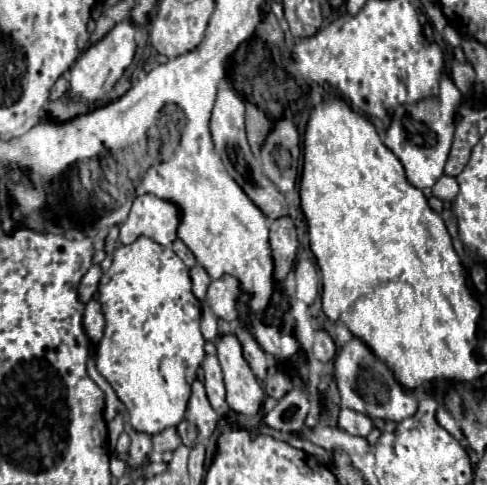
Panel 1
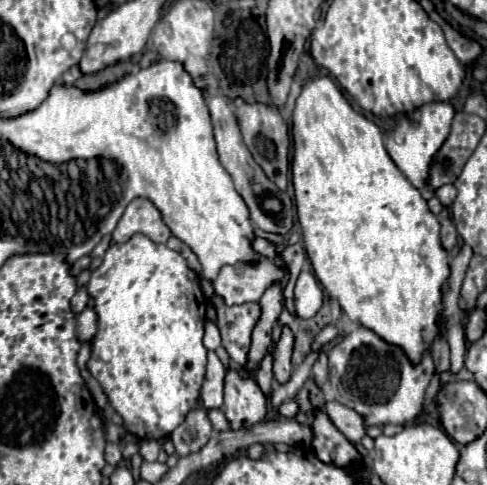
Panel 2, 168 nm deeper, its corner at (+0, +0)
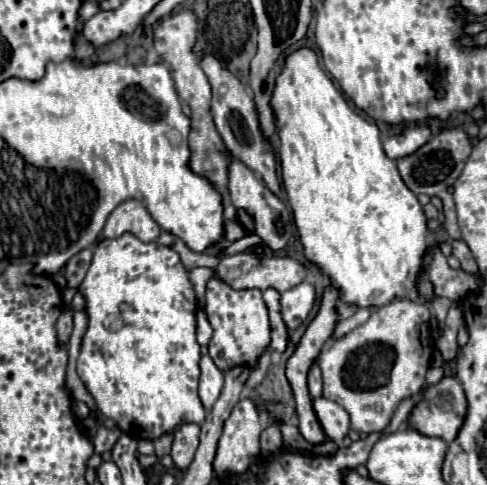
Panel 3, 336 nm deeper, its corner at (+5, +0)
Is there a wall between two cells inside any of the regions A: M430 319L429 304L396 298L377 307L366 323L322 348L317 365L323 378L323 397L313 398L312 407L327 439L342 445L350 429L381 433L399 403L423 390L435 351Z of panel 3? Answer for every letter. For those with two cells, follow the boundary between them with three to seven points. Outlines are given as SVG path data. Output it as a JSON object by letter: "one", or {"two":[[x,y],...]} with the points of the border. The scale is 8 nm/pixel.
{"A":{"two":[[323,396],[333,400],[348,415],[351,428]]}}

